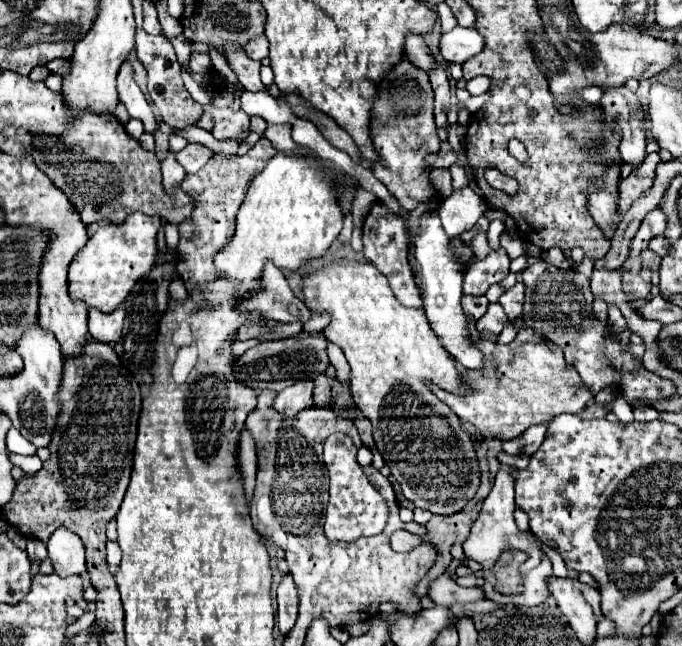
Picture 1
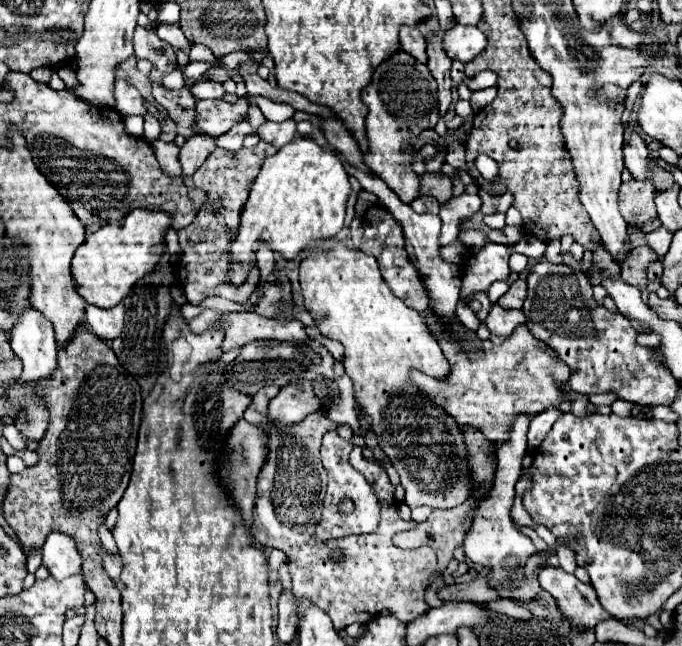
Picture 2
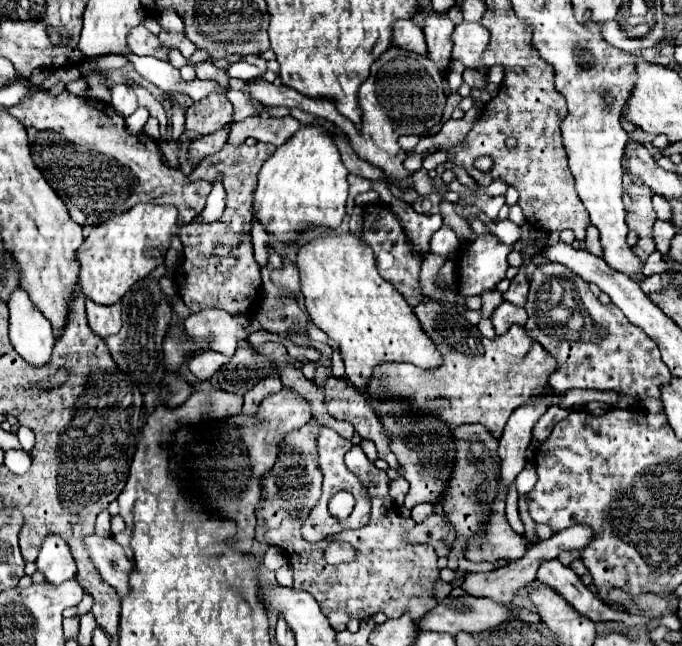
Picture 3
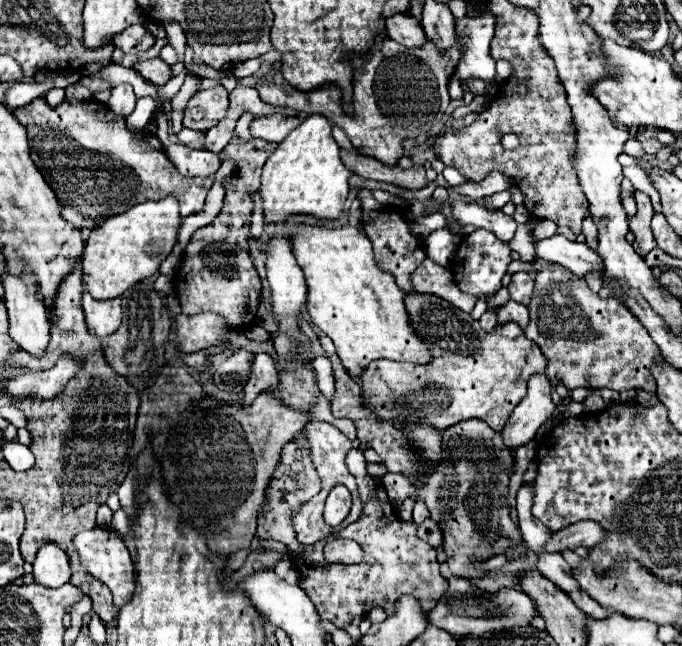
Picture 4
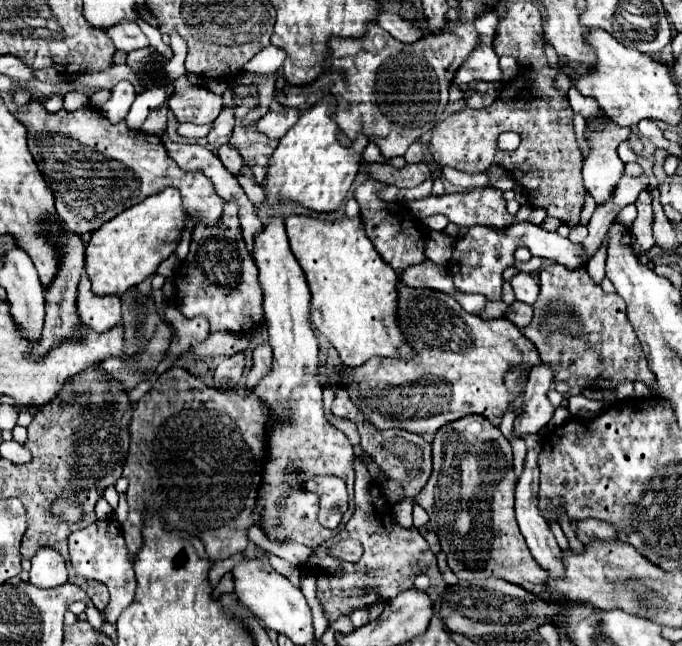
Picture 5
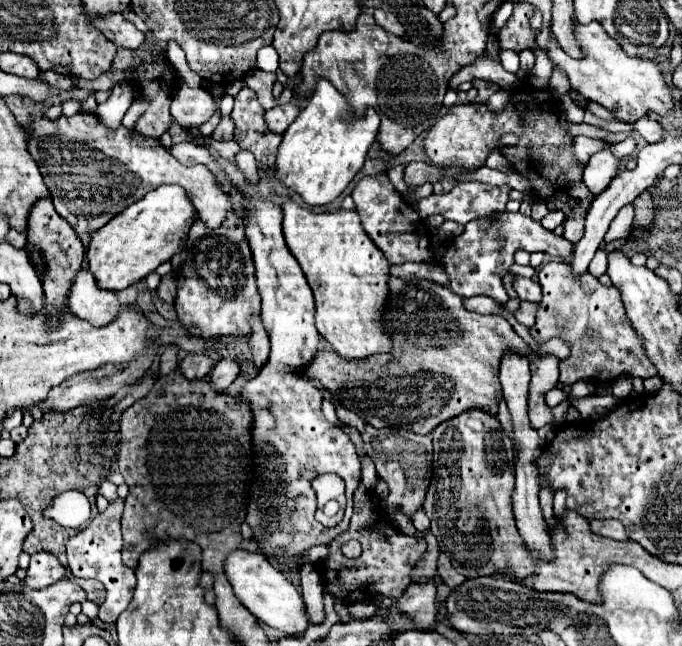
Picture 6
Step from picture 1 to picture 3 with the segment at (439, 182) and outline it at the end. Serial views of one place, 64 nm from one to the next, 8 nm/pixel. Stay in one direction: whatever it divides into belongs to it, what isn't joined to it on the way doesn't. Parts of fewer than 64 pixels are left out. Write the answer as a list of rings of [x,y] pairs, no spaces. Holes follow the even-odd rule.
[[[420,168],[420,170],[416,170],[412,174],[412,188],[418,194],[422,194],[422,196],[426,196],[426,194],[432,192],[432,178],[428,176],[428,172],[424,168]]]

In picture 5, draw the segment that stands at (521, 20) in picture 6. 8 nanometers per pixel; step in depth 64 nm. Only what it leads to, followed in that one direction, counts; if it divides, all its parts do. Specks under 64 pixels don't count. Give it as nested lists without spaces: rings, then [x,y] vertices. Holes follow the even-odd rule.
[[[532,2],[508,4],[508,14],[500,18],[496,28],[494,52],[498,56],[512,54],[518,64],[526,64],[526,78],[516,78],[508,84],[508,94],[506,88],[500,94],[500,98],[506,100],[496,100],[490,108],[474,110],[466,107],[452,112],[434,128],[428,150],[438,166],[452,166],[468,174],[488,170],[490,164],[502,164],[508,172],[512,172],[516,182],[528,190],[530,206],[542,206],[550,216],[572,226],[580,222],[580,210],[584,204],[584,158],[576,146],[572,108],[566,94],[554,88],[554,68],[548,66],[542,44],[544,34],[538,8]],[[506,130],[514,130],[522,136],[522,142],[514,152],[504,152],[496,146],[498,136]]]

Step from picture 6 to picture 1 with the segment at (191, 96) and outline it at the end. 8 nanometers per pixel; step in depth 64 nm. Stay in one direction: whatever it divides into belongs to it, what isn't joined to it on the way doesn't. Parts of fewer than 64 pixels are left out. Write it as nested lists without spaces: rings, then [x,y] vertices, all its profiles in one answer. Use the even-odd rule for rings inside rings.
[[[212,102],[202,106],[204,112],[210,112],[212,116],[212,136],[222,140],[222,138],[240,138],[244,140],[248,136],[248,122],[250,116],[240,108],[240,102],[234,102],[232,106],[226,108],[216,108]]]

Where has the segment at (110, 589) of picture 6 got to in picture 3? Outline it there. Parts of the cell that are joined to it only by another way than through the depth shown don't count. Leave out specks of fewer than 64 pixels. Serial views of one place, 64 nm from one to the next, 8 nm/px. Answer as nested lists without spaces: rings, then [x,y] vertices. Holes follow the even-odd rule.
[[[88,534],[82,540],[86,552],[90,554],[90,562],[98,570],[100,578],[108,582],[120,598],[128,596],[130,592],[130,572],[132,572],[132,562],[124,554],[124,548],[114,540],[114,536],[98,536],[98,534]]]

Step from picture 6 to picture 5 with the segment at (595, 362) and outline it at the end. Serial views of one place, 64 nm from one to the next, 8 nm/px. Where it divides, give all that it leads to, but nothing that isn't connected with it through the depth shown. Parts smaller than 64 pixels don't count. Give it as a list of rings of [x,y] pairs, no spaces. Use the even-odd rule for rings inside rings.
[[[562,264],[544,266],[538,278],[540,278],[540,296],[534,304],[534,318],[528,328],[522,328],[522,334],[538,348],[542,362],[552,364],[552,368],[556,368],[556,382],[566,382],[568,386],[580,388],[598,386],[602,390],[616,388],[626,380],[630,382],[642,380],[646,386],[654,382],[654,372],[648,368],[641,344],[633,327],[628,324],[624,300],[616,292],[606,294],[600,288],[600,284],[594,284],[594,280],[588,276],[584,268],[570,270]]]

